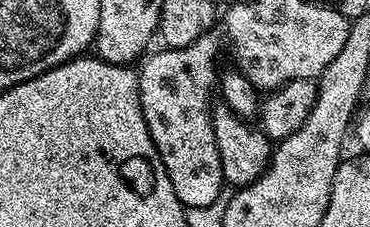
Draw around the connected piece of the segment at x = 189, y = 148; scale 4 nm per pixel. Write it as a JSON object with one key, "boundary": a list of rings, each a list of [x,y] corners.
{"boundary":[[[208,31],[200,38],[196,38],[196,42],[183,48],[163,47],[162,52],[151,51],[141,61],[142,68],[137,69],[140,106],[144,114],[145,128],[150,135],[149,143],[156,146],[164,162],[164,170],[172,182],[172,190],[176,190],[176,198],[180,198],[180,202],[186,208],[211,205],[224,187],[220,170],[220,154],[216,150],[216,134],[212,134],[210,91],[213,88],[215,91],[216,88],[214,63],[218,60],[218,40],[214,35],[213,31]]]}

